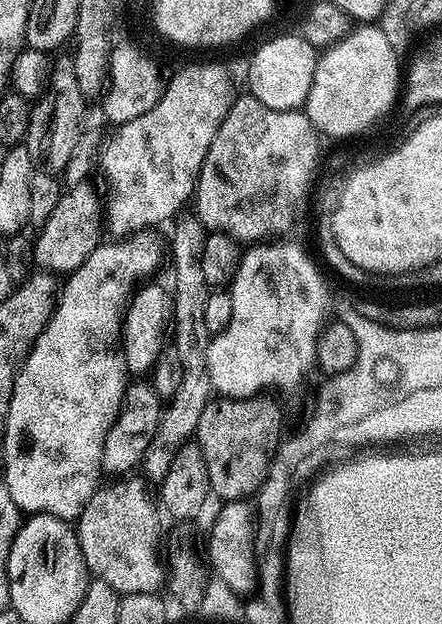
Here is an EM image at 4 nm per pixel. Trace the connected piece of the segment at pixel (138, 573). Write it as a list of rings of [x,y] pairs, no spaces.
[[[122,477],[119,483],[99,486],[76,520],[78,544],[87,572],[93,578],[108,581],[108,585],[122,595],[141,591],[157,592],[164,583],[158,515],[146,496],[146,483],[141,478],[130,478],[134,477]]]

